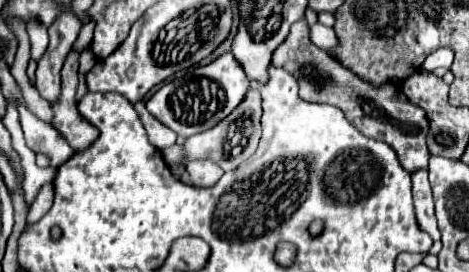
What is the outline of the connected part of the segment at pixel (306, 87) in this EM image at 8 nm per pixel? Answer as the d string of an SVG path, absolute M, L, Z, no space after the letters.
M298 20L292 24L288 38L274 50L272 66L286 68L300 86L300 98L306 102L320 102L320 104L332 104L340 108L346 116L346 120L356 126L364 136L386 142L396 154L406 172L428 169L430 153L427 147L428 118L422 108L406 100L406 94L402 94L402 88L386 82L380 86L374 86L358 74L348 72L334 56L330 56L326 50L320 50L310 40L310 28L306 20Z

